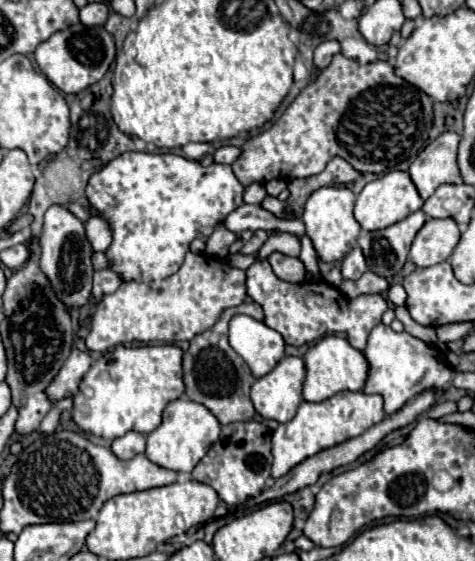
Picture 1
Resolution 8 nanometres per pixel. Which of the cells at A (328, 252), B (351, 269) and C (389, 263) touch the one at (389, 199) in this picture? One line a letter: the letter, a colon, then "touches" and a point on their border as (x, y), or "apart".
A: touches (353, 213)
B: apart
C: touches (391, 224)

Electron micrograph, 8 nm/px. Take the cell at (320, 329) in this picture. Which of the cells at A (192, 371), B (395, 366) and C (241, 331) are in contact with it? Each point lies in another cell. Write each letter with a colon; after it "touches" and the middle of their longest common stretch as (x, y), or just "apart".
A: touches (260, 305)
B: touches (369, 334)
C: touches (275, 330)

